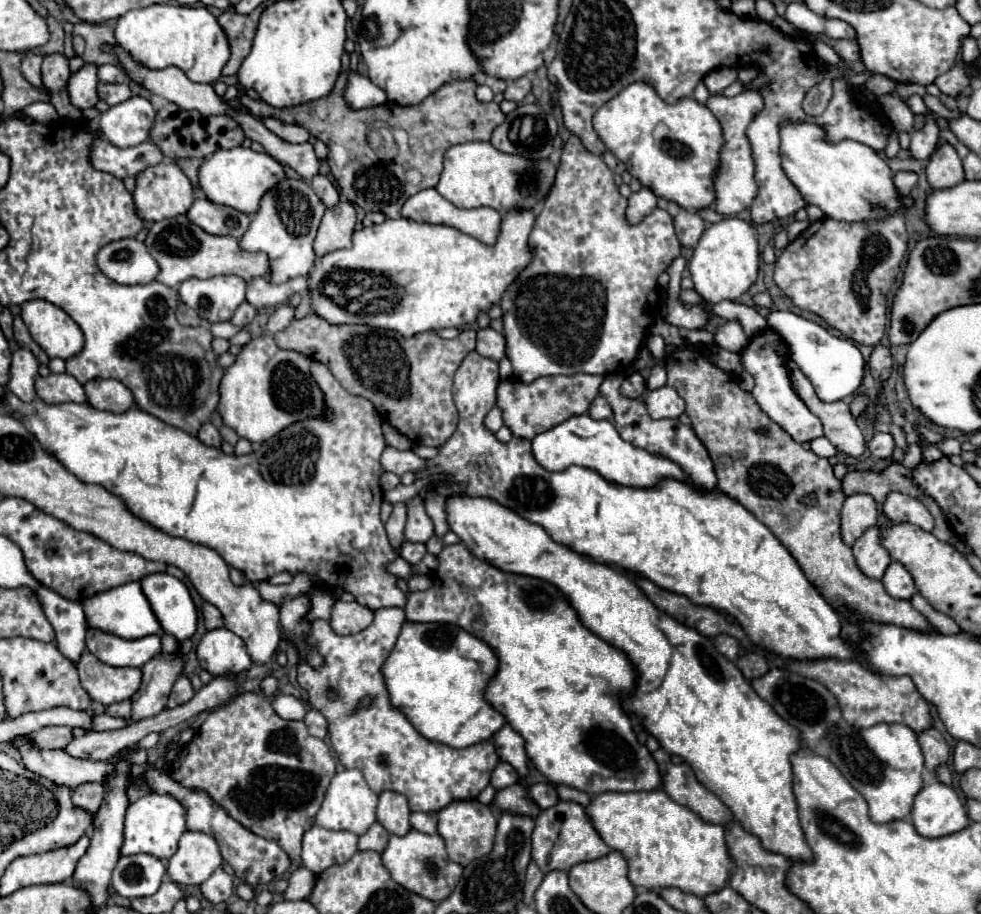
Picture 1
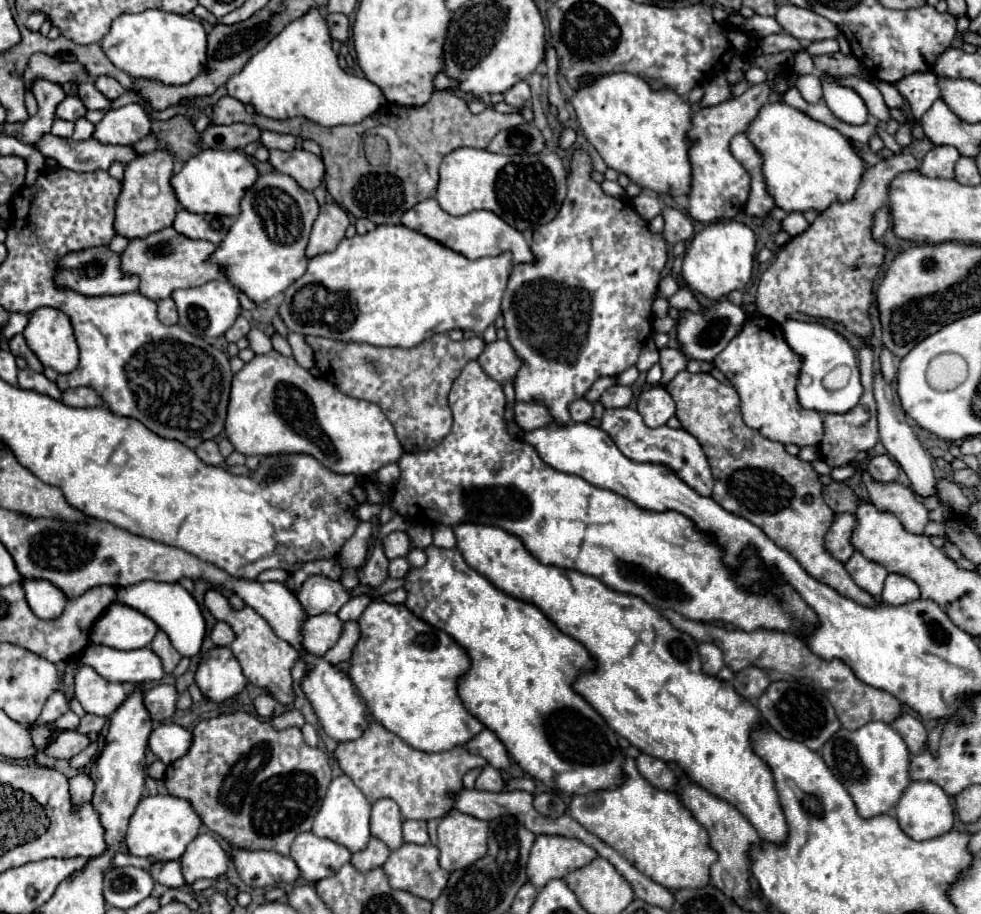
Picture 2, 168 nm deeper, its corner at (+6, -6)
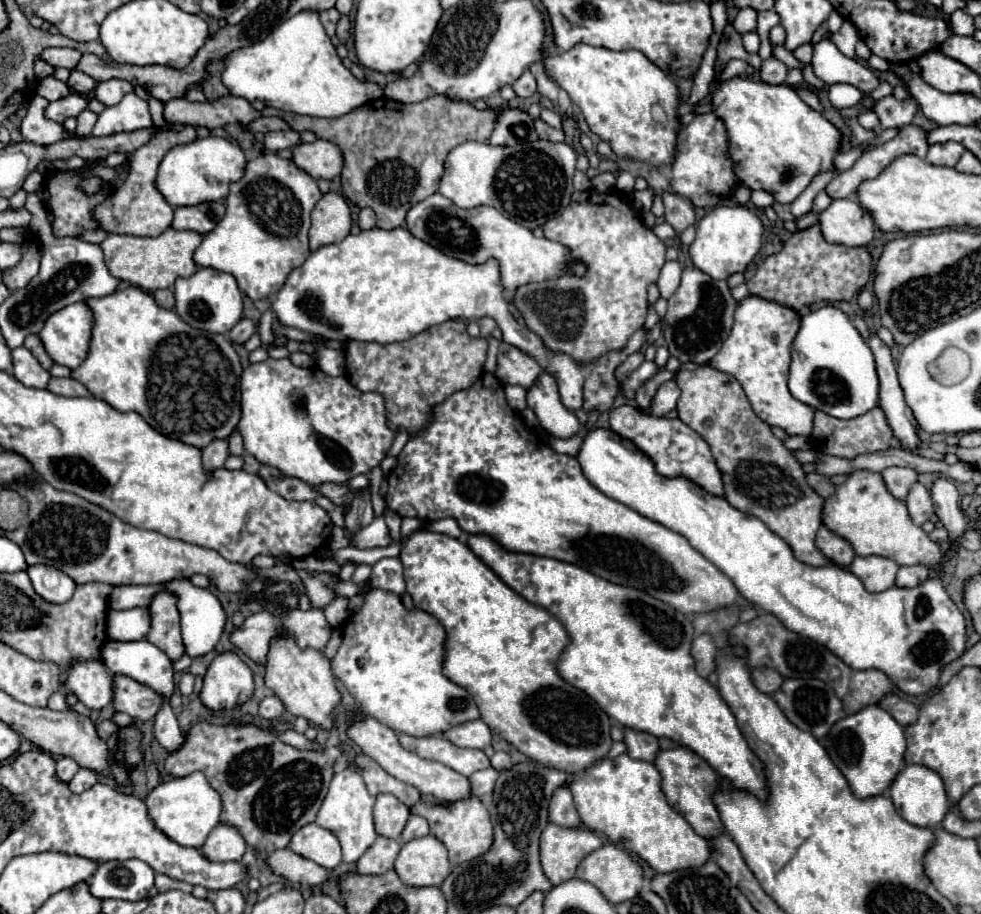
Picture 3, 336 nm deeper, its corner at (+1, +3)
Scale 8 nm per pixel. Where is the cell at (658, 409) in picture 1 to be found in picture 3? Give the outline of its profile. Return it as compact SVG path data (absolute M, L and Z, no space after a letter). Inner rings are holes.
M669 380L669 382L661 384L661 388L657 390L657 394L653 396L653 400L649 404L649 412L657 418L667 416L677 406L679 396L681 396L681 390L677 388L675 380Z

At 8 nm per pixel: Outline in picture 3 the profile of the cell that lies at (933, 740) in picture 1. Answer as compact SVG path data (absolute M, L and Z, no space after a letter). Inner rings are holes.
M897 694L885 696L879 706L885 708L885 710L887 710L901 726L905 726L905 728L911 726L911 724L915 724L915 720L917 720L917 716L919 716L919 710L915 708L915 704L899 698Z

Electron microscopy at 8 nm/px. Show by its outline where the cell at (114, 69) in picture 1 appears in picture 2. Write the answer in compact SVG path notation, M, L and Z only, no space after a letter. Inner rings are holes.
M100 75L98 79L96 79L96 89L106 97L106 99L110 99L110 101L114 101L114 99L118 99L120 95L124 95L124 87L116 81L116 79L112 79L112 77L104 77L104 75Z

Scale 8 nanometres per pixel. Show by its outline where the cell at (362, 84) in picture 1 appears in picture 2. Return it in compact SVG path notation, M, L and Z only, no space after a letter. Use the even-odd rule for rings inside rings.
M310 9L304 17L292 21L284 27L284 31L274 37L262 51L258 51L254 57L248 59L244 69L236 75L232 75L226 81L228 95L238 99L240 103L252 103L256 113L272 117L272 119L292 119L292 117L306 117L318 125L324 127L336 127L336 125L354 125L362 119L370 117L378 111L380 105L386 103L384 93L370 83L368 79L351 75L338 65L338 57L332 51L332 39L328 37L328 27L324 21L324 15L318 9Z

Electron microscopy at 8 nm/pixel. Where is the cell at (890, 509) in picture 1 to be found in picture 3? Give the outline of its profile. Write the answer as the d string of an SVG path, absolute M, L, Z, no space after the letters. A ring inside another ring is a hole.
M921 482L913 484L913 488L909 490L909 496L905 498L905 504L907 504L911 520L917 526L921 526L923 522L927 522L933 516L933 512L935 512L931 494L929 494L929 490Z

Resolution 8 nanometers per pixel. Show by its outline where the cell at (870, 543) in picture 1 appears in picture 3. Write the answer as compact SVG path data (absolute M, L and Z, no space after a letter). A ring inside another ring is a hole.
M855 556L851 562L851 572L863 582L869 592L881 592L895 584L897 564L881 556Z

